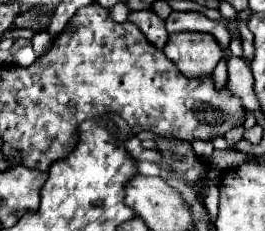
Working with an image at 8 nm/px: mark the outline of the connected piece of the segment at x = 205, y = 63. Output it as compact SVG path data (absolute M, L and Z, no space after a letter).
M173 33L163 51L189 79L211 77L221 59L221 47L209 33Z

